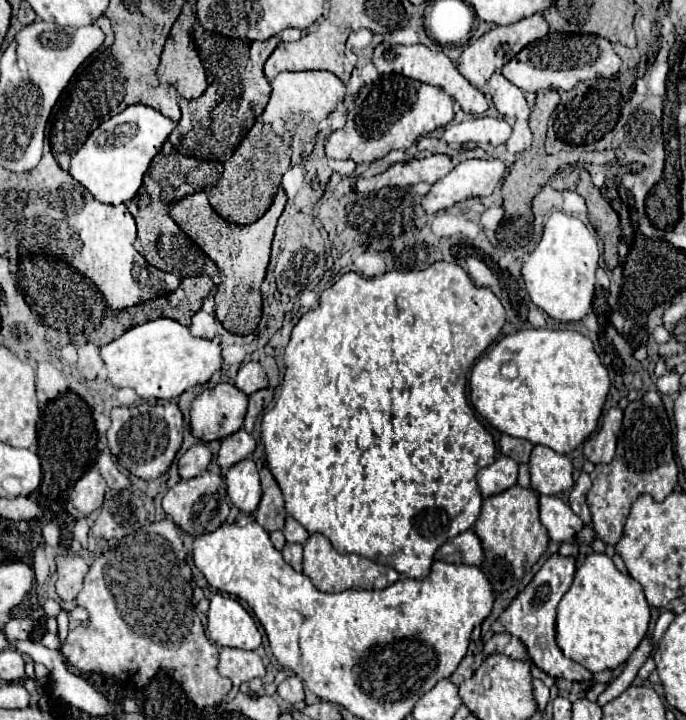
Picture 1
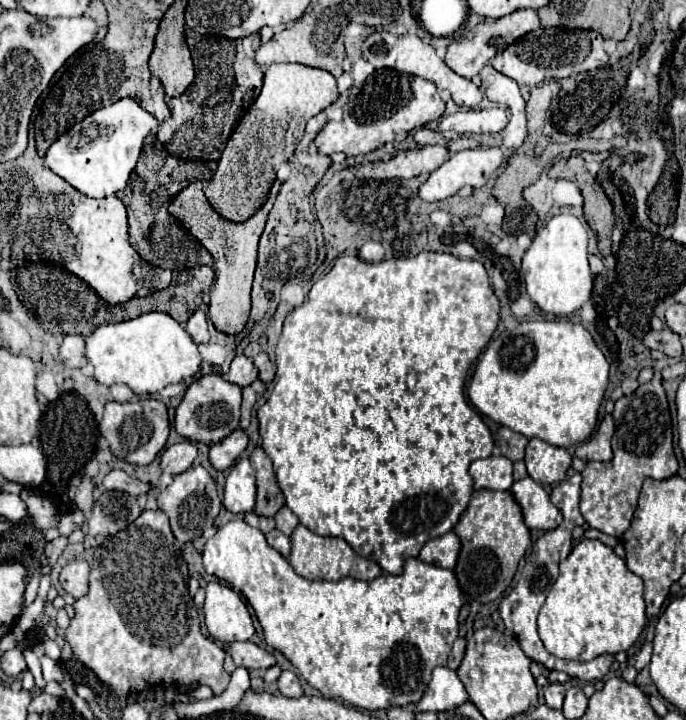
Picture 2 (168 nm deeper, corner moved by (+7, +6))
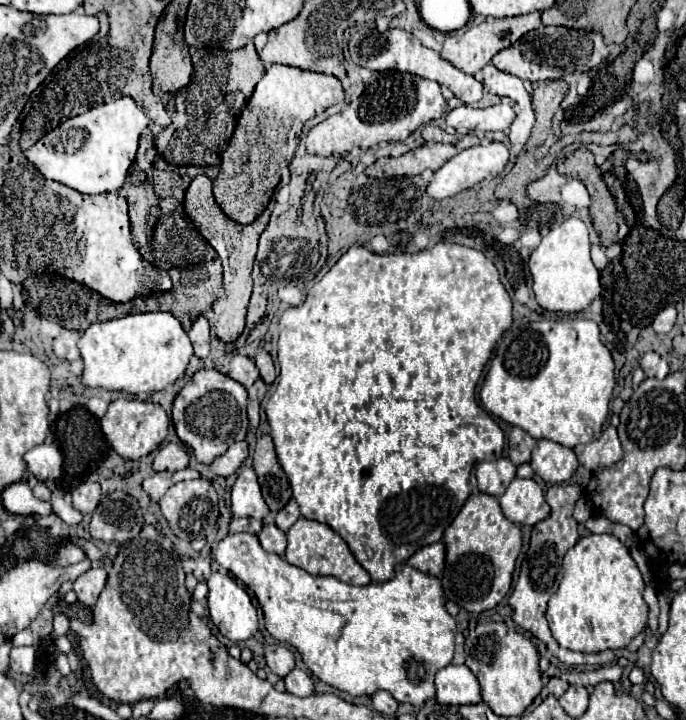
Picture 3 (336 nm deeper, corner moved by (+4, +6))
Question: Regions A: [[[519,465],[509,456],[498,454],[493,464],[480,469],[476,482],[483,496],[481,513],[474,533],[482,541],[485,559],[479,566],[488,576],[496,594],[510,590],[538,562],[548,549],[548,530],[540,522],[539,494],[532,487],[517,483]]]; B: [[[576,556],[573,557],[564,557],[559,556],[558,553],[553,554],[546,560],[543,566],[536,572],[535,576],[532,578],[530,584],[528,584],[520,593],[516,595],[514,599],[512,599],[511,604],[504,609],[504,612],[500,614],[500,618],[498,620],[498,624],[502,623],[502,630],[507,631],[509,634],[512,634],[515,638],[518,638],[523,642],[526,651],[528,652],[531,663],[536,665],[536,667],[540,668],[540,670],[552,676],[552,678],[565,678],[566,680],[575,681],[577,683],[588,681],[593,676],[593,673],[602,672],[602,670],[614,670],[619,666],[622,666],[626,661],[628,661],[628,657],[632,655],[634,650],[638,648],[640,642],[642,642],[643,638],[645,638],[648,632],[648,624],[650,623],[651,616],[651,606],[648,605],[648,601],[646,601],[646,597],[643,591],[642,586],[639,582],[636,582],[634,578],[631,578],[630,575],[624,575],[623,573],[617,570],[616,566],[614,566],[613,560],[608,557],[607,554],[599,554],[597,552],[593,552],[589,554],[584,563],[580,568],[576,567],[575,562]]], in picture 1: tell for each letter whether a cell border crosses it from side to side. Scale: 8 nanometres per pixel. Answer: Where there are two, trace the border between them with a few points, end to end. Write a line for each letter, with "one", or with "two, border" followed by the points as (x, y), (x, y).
A: two, border (516, 483), (499, 492), (483, 499)
B: two, border (577, 568), (571, 585), (557, 604), (555, 641), (569, 659), (583, 665), (592, 673)

